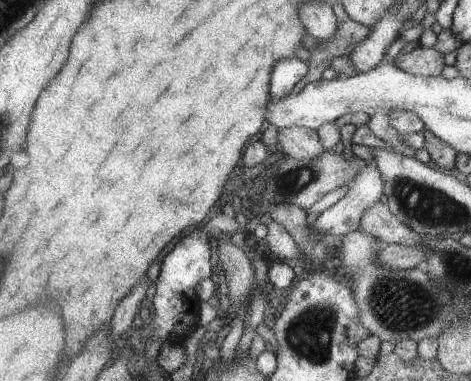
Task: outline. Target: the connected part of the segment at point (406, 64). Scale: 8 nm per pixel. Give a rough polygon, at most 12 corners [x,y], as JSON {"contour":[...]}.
{"contour":[[419,46],[400,53],[397,66],[411,74],[441,76],[446,55]]}

